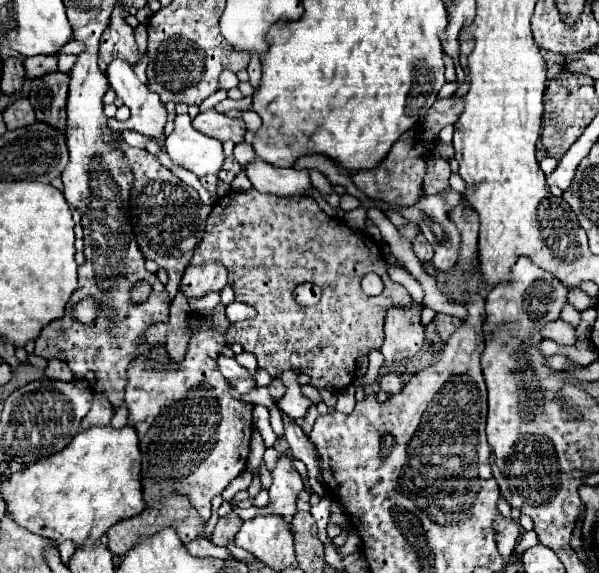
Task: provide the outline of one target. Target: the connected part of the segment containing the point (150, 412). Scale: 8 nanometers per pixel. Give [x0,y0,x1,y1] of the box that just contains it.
[125,303,253,523]

